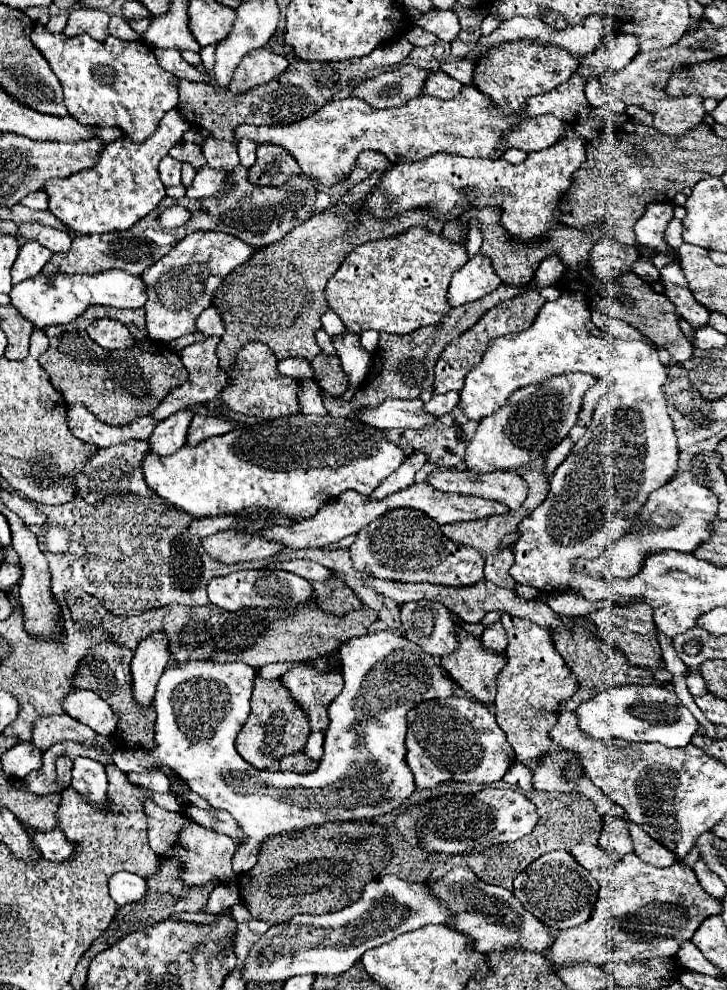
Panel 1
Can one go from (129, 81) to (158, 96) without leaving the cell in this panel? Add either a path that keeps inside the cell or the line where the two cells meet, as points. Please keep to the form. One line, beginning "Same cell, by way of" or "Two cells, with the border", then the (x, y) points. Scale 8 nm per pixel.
Same cell, by way of (155, 101)

